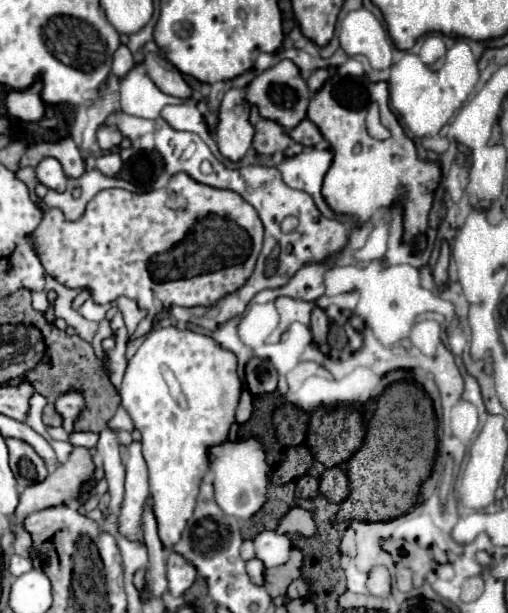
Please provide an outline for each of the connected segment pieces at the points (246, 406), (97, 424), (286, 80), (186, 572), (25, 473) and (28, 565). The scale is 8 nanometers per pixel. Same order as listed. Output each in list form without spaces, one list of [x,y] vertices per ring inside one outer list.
[[[247,389],[242,390],[241,399],[236,409],[236,422],[238,425],[246,423],[253,413],[253,396]]]
[[[42,321],[42,329],[40,331],[46,331],[46,343],[50,345],[50,365],[48,365],[50,369],[42,373],[42,375],[48,375],[48,377],[40,377],[40,381],[38,381],[38,375],[34,375],[32,385],[34,385],[36,393],[40,393],[40,395],[44,395],[48,399],[48,405],[44,409],[44,425],[48,425],[48,427],[60,427],[60,415],[54,411],[54,401],[58,399],[60,391],[76,389],[76,391],[84,393],[86,409],[80,415],[80,419],[74,423],[74,429],[76,431],[100,433],[108,425],[108,421],[112,419],[112,415],[116,413],[116,409],[120,405],[120,395],[116,393],[116,389],[108,381],[104,369],[100,367],[100,361],[94,359],[92,345],[86,343],[84,339],[80,339],[78,335],[68,337],[66,333],[56,331],[52,325],[48,325],[44,321]]]
[[[284,59],[280,63],[276,63],[274,67],[266,69],[262,75],[258,75],[248,87],[246,87],[246,95],[244,99],[250,105],[256,105],[260,115],[264,119],[272,119],[276,123],[280,123],[280,127],[284,127],[286,131],[290,131],[292,127],[296,127],[302,119],[306,119],[306,111],[308,111],[308,103],[310,103],[310,91],[306,81],[300,77],[298,83],[298,67]]]
[[[178,553],[168,555],[168,591],[172,597],[180,597],[196,581],[196,569]]]
[[[8,439],[6,445],[10,451],[10,467],[12,473],[16,475],[16,483],[20,489],[46,477],[48,471],[44,461],[36,455],[36,451],[28,443],[18,439]]]
[[[20,555],[12,557],[12,561],[10,561],[10,573],[14,577],[18,577],[18,575],[30,571],[30,569],[32,569],[32,557],[30,555],[28,557],[20,557]]]

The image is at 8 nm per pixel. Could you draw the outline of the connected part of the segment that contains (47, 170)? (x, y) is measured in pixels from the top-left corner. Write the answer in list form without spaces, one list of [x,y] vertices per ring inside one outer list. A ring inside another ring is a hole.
[[[54,157],[40,161],[40,165],[36,167],[36,175],[38,175],[38,181],[52,191],[64,191],[68,183],[68,177],[62,171],[62,165]]]

